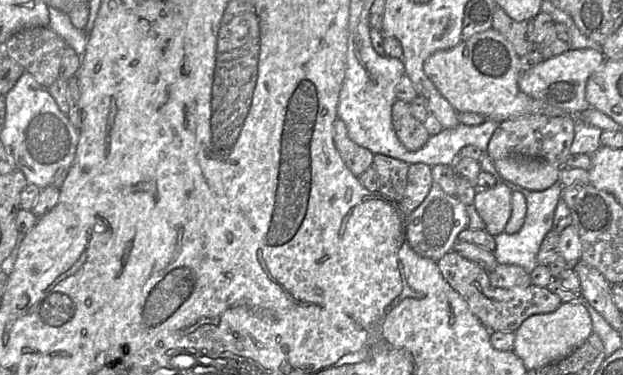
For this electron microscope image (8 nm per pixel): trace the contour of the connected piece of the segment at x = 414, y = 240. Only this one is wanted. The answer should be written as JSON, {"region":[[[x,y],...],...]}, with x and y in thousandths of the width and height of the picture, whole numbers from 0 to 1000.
{"region":[[[698,485],[681,536],[658,571],[652,592],[652,632],[660,661],[674,683],[697,696],[708,691],[727,667],[735,627],[751,605],[751,571],[746,549],[732,525],[719,520]]]}

